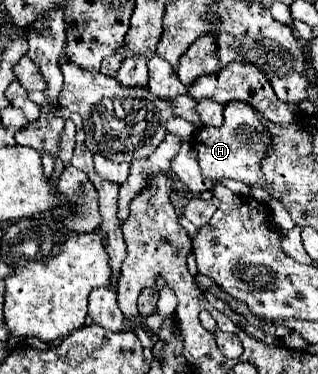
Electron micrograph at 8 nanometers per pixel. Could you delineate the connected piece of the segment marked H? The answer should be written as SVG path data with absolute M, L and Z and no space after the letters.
M232 101L224 107L224 125L220 129L202 129L194 135L194 149L198 151L198 161L202 175L220 181L220 179L236 179L246 185L266 187L264 175L260 171L260 161L266 155L270 145L270 135L264 125L256 119L256 111L248 103Z

